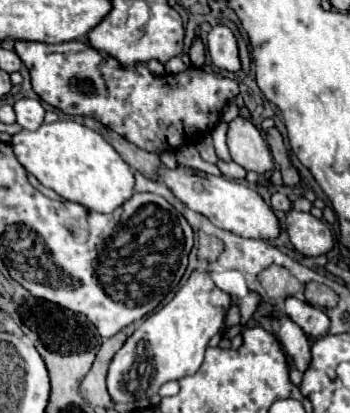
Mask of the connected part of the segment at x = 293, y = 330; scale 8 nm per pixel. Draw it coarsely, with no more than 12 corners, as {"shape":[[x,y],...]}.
{"shape":[[286,315],[278,319],[278,337],[304,373],[310,363],[310,343]]}

